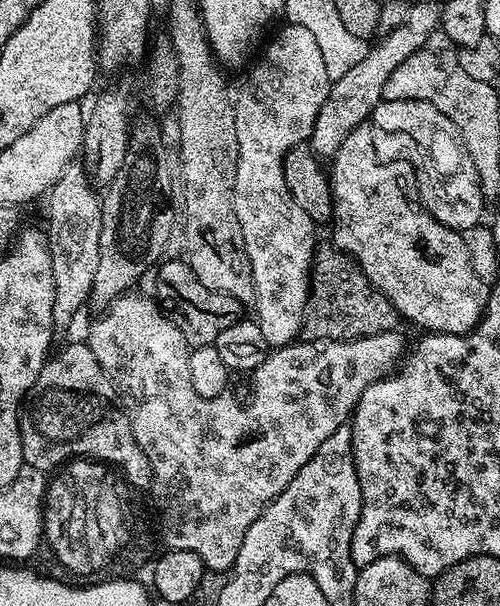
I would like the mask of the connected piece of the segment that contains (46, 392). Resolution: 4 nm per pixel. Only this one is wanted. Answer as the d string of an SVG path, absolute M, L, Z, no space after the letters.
M87 341L72 342L61 354L54 354L45 362L38 380L32 386L26 409L20 416L20 439L25 463L33 470L52 472L74 458L91 458L115 468L126 482L128 477L129 487L137 486L138 489L147 491L152 485L152 467L148 465L148 458L142 452L138 440L134 440L134 432L130 428L128 412L122 405L121 395L116 393L108 373L98 364Z

